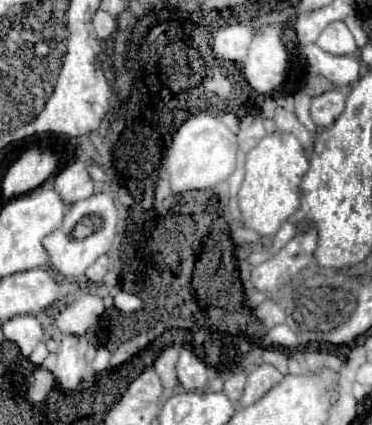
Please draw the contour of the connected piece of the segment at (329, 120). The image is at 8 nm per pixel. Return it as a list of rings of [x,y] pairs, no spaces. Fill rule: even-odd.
[[[332,89],[328,93],[312,97],[310,103],[312,121],[322,129],[330,127],[336,121],[336,117],[344,111],[344,103],[346,103],[346,93],[340,89]]]

